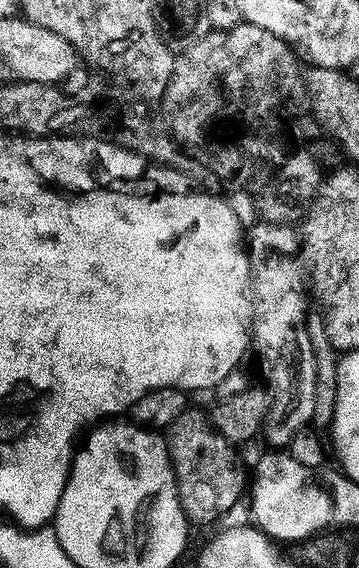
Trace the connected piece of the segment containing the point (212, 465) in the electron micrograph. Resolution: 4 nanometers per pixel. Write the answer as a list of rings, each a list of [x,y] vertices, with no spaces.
[[[188,410],[177,422],[170,437],[169,447],[173,453],[175,480],[179,484],[179,500],[192,525],[215,524],[227,516],[239,504],[249,488],[249,468],[243,465],[236,445],[214,423],[207,421],[203,412]]]

